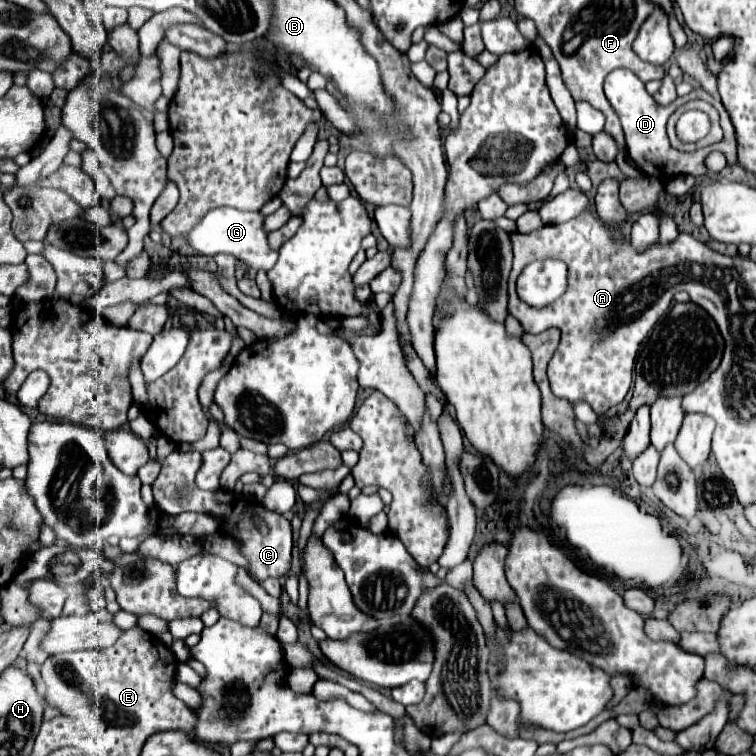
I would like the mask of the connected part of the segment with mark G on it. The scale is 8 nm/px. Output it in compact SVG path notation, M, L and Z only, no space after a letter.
M218 207L212 209L190 233L188 243L198 255L216 255L216 253L230 253L240 261L246 261L250 269L264 269L270 271L278 259L278 253L268 247L268 233L264 229L264 215L262 213L248 213L238 211L234 207Z

